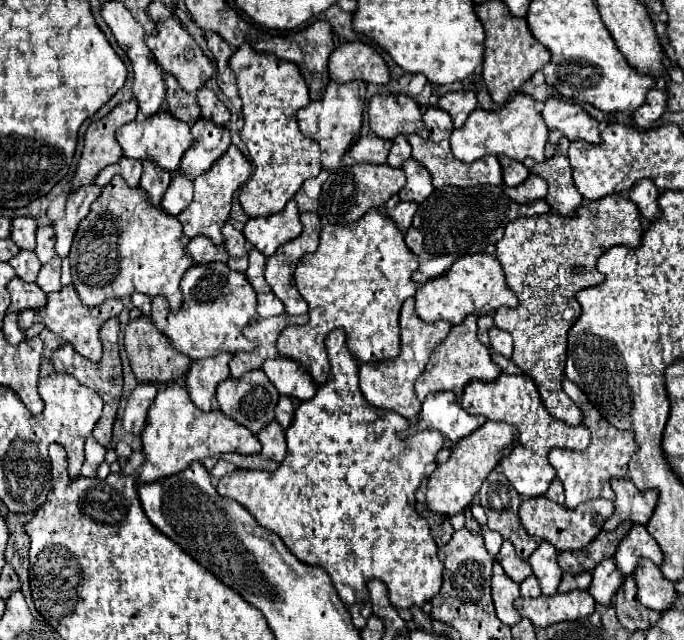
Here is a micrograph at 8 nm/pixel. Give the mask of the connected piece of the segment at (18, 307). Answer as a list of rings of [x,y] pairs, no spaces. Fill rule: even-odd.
[[[13,278],[7,284],[7,290],[11,294],[11,306],[9,312],[23,312],[23,310],[41,310],[45,306],[47,294],[37,284],[27,284],[19,278]]]

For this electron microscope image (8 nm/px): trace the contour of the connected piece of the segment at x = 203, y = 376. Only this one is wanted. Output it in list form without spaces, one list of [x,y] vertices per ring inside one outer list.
[[[215,356],[215,360],[195,360],[187,372],[187,392],[191,402],[203,412],[213,410],[217,384],[229,378],[229,360],[233,356]]]

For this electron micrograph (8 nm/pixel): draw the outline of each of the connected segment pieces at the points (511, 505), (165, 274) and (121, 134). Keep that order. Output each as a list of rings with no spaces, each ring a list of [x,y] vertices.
[[[495,468],[479,490],[479,504],[483,506],[489,522],[489,530],[499,532],[505,540],[515,546],[519,558],[527,560],[539,546],[533,536],[527,536],[525,528],[519,522],[519,504],[521,496],[509,484],[499,468]]]
[[[111,180],[95,204],[91,204],[91,212],[85,216],[83,224],[79,224],[79,232],[75,234],[75,244],[71,248],[71,276],[79,300],[83,306],[95,308],[109,298],[125,298],[133,292],[141,292],[149,298],[163,296],[169,302],[171,312],[179,312],[183,302],[179,282],[187,268],[191,268],[191,260],[187,260],[187,252],[183,252],[187,244],[189,240],[183,236],[177,218],[165,214],[161,208],[147,204],[147,196],[143,196],[141,188],[127,188],[123,180]]]
[[[159,112],[155,116],[143,118],[141,122],[133,120],[131,124],[121,126],[117,130],[117,142],[123,150],[123,156],[135,160],[149,160],[155,166],[175,174],[185,150],[191,146],[191,132],[189,132],[189,124],[173,118],[169,112]]]

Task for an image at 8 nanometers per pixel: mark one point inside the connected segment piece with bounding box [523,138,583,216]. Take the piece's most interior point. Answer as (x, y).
(563, 198)

